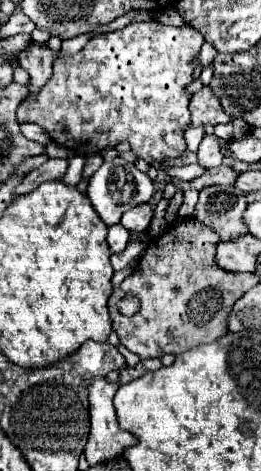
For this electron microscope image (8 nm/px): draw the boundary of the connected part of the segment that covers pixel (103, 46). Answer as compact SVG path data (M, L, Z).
M156 20L132 22L130 26L90 38L90 42L74 56L56 58L54 74L38 96L28 96L18 108L18 122L34 122L46 130L46 134L58 146L70 152L92 156L104 148L114 148L120 142L128 142L132 152L146 162L164 162L180 158L188 148L184 132L190 126L188 102L192 94L186 90L192 84L192 62L200 52L204 38L190 26L164 26Z

